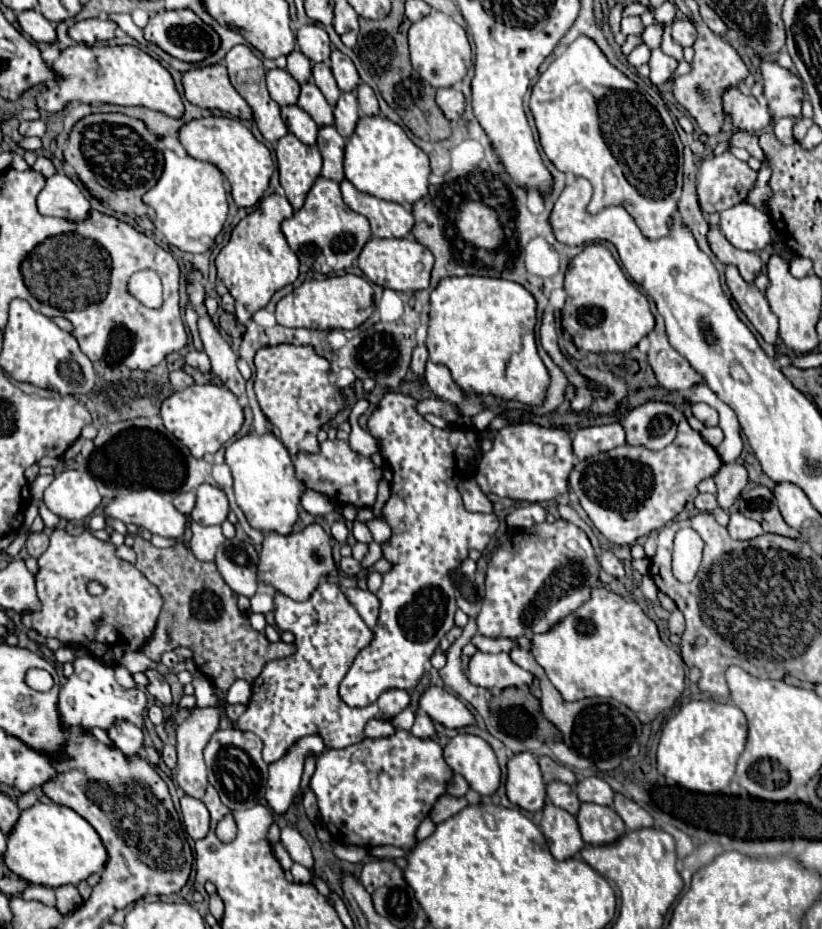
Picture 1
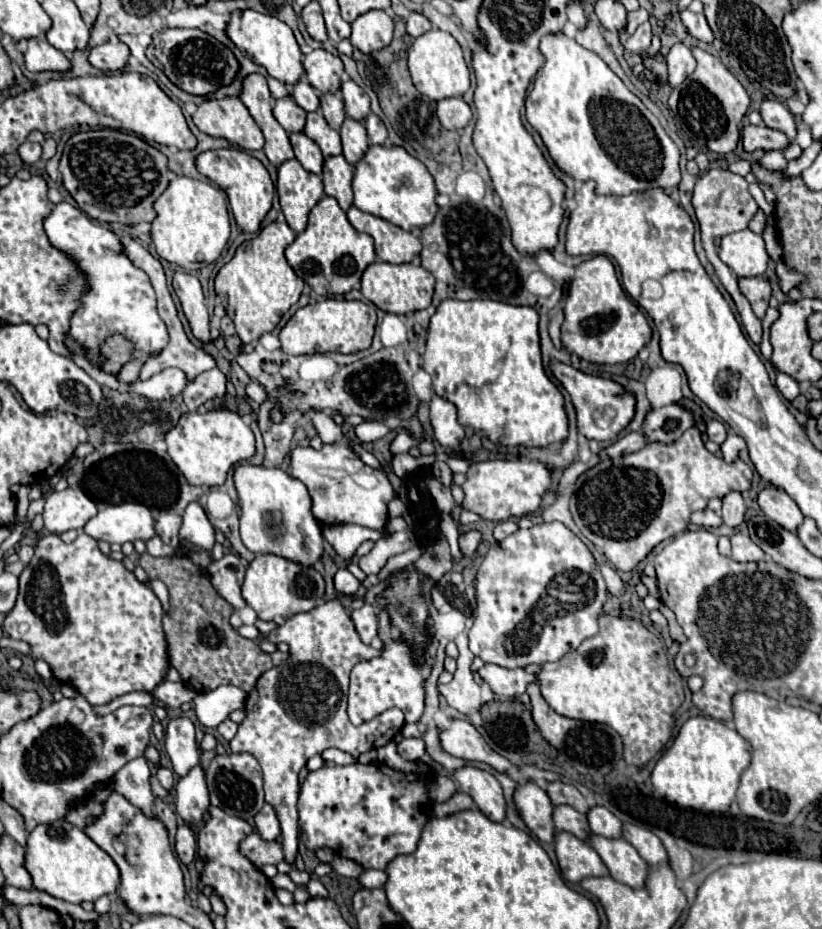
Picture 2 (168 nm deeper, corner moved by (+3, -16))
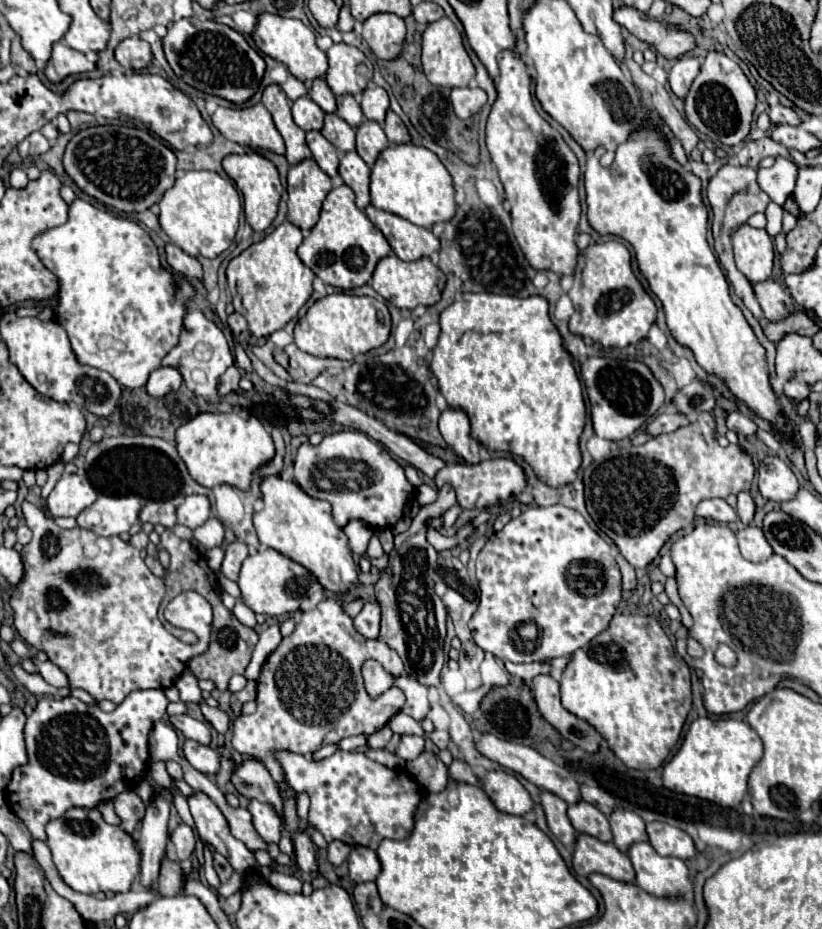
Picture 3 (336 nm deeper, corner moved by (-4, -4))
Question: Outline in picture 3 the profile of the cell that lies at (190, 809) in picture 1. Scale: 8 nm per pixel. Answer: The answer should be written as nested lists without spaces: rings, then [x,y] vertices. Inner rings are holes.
[[[184,822],[174,830],[172,842],[174,842],[174,846],[176,846],[176,852],[178,852],[178,858],[180,858],[180,860],[190,858],[190,856],[194,854],[194,850],[196,850],[196,834],[194,834],[194,830],[192,830],[188,824],[184,824]]]

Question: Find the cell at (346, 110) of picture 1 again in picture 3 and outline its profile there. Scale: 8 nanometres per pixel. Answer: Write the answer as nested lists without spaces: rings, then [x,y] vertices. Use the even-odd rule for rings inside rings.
[[[364,120],[358,128],[356,128],[356,152],[360,154],[360,158],[372,166],[374,160],[378,158],[378,154],[388,146],[388,138],[384,136],[384,130],[380,128],[378,122],[372,120]]]

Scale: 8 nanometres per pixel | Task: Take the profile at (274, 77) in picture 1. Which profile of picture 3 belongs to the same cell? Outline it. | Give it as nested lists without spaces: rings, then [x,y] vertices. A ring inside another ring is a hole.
[[[302,96],[302,98],[294,100],[292,116],[294,116],[294,122],[302,130],[320,130],[322,122],[324,122],[322,108],[310,96]]]

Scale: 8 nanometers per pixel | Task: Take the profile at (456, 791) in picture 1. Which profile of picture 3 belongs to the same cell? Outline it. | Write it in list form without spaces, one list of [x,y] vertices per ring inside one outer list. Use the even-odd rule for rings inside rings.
[[[422,752],[416,760],[408,762],[408,770],[416,782],[428,792],[442,792],[448,786],[448,768],[432,752]]]

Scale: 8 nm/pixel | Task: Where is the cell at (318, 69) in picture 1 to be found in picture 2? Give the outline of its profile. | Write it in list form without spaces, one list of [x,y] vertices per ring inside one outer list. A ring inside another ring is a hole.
[[[321,94],[321,112],[329,126],[333,130],[339,130],[343,120],[345,120],[345,108],[343,108],[343,98],[339,94]]]

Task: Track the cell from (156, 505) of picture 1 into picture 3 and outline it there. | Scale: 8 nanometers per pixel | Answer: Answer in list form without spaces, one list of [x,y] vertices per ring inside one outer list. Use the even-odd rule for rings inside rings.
[[[100,494],[98,500],[92,506],[88,506],[84,512],[80,512],[80,516],[76,520],[78,520],[80,528],[92,530],[98,536],[114,536],[114,534],[128,532],[134,524],[138,524],[142,508],[144,508],[144,500],[136,494],[130,494],[130,496],[104,496],[104,494]]]

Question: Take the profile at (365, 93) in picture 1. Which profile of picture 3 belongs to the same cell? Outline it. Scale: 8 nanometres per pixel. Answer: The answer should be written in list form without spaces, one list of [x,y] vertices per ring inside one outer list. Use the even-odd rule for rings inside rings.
[[[392,110],[386,112],[386,120],[382,122],[382,128],[386,132],[388,142],[392,142],[392,144],[406,144],[406,142],[410,142],[410,134],[408,134],[404,122]]]

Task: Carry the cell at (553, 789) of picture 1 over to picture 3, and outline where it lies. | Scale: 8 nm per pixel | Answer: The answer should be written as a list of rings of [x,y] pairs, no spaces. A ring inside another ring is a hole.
[[[584,800],[570,804],[568,806],[568,818],[570,818],[576,832],[594,836],[602,842],[612,840],[612,832],[608,828],[608,818],[594,804],[588,804]]]

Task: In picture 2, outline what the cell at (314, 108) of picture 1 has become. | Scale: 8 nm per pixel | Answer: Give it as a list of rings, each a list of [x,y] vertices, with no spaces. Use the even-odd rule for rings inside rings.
[[[309,112],[307,114],[307,126],[303,130],[317,146],[321,148],[323,156],[337,156],[341,152],[341,138],[339,132],[333,130],[321,112]]]

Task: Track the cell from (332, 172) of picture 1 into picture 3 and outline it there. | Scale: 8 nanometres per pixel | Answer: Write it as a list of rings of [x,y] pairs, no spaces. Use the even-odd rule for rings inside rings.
[[[346,152],[340,158],[338,174],[344,180],[346,186],[350,186],[356,194],[356,206],[364,210],[370,202],[368,196],[368,184],[370,184],[370,166],[356,154],[356,152]]]

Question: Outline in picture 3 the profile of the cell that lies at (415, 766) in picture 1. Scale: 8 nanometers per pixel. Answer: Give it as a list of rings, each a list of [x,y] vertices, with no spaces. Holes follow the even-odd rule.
[[[276,752],[288,784],[310,796],[308,824],[318,828],[326,842],[344,840],[350,846],[366,846],[376,850],[382,840],[404,840],[412,834],[414,814],[424,798],[424,790],[406,768],[394,770],[382,766],[362,752],[336,752],[324,760],[310,760],[292,752]]]

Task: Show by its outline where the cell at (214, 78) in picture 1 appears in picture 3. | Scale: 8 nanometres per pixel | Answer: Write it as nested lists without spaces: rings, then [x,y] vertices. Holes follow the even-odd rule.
[[[258,102],[250,108],[218,106],[212,114],[212,124],[232,142],[252,150],[272,150],[284,154],[284,140],[276,130],[270,112]]]

